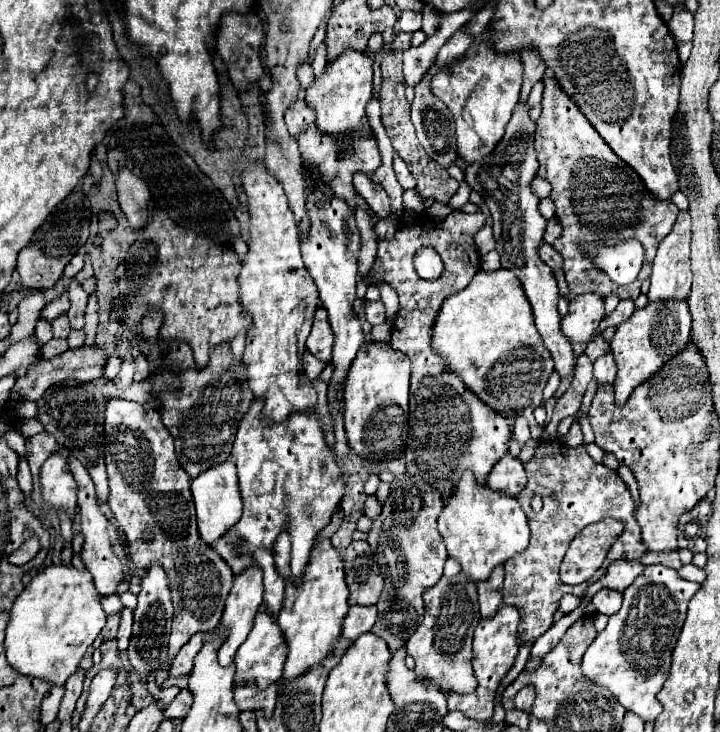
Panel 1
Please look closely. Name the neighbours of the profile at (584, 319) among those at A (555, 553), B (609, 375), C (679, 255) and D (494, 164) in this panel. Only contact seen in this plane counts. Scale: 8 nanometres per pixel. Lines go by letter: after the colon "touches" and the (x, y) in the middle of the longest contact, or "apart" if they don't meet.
A: apart
B: apart
C: apart
D: touches (561, 333)

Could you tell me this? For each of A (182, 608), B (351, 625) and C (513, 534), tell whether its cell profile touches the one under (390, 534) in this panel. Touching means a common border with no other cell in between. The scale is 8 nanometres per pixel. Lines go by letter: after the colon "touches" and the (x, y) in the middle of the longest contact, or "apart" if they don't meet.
A: apart
B: touches (376, 618)
C: touches (439, 531)

